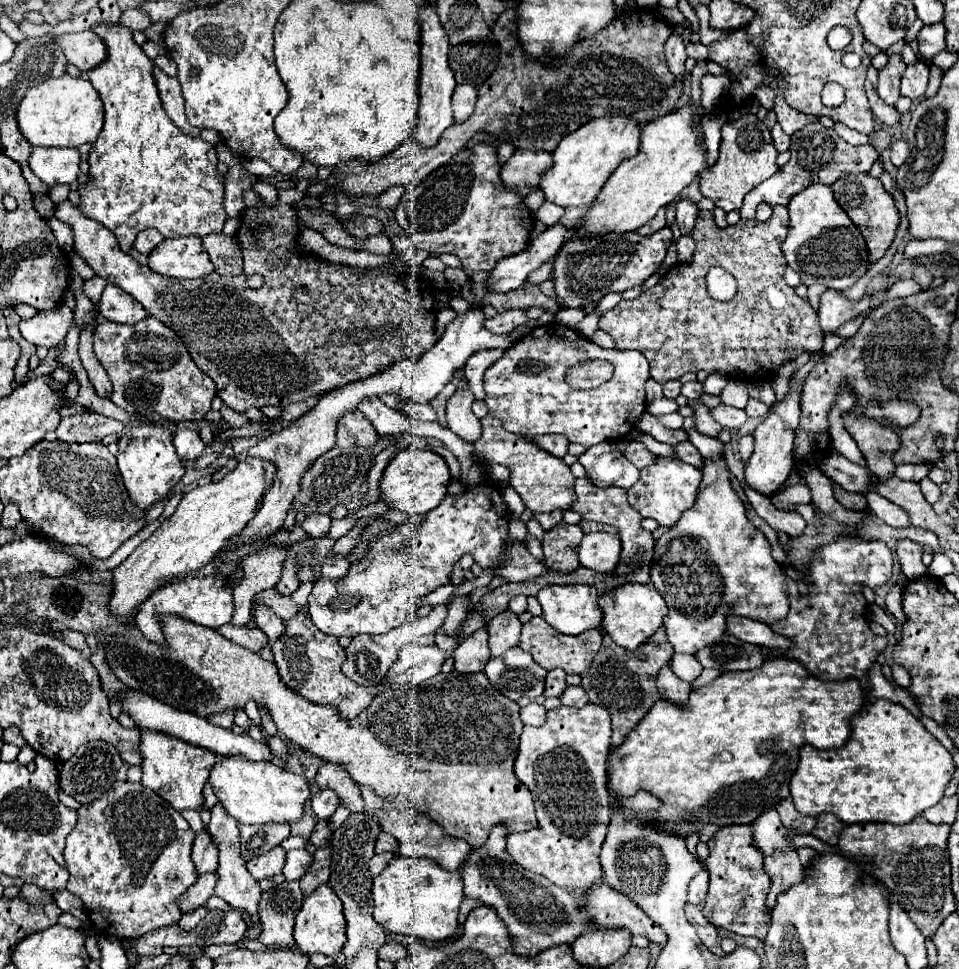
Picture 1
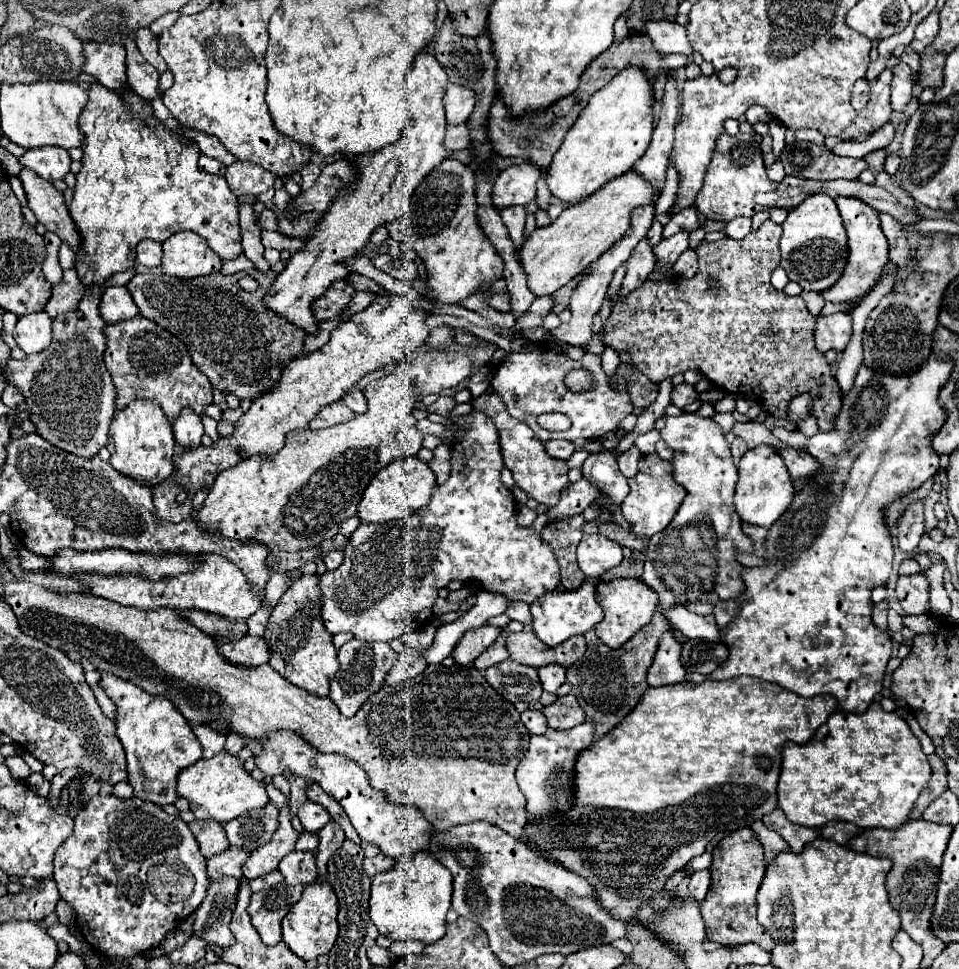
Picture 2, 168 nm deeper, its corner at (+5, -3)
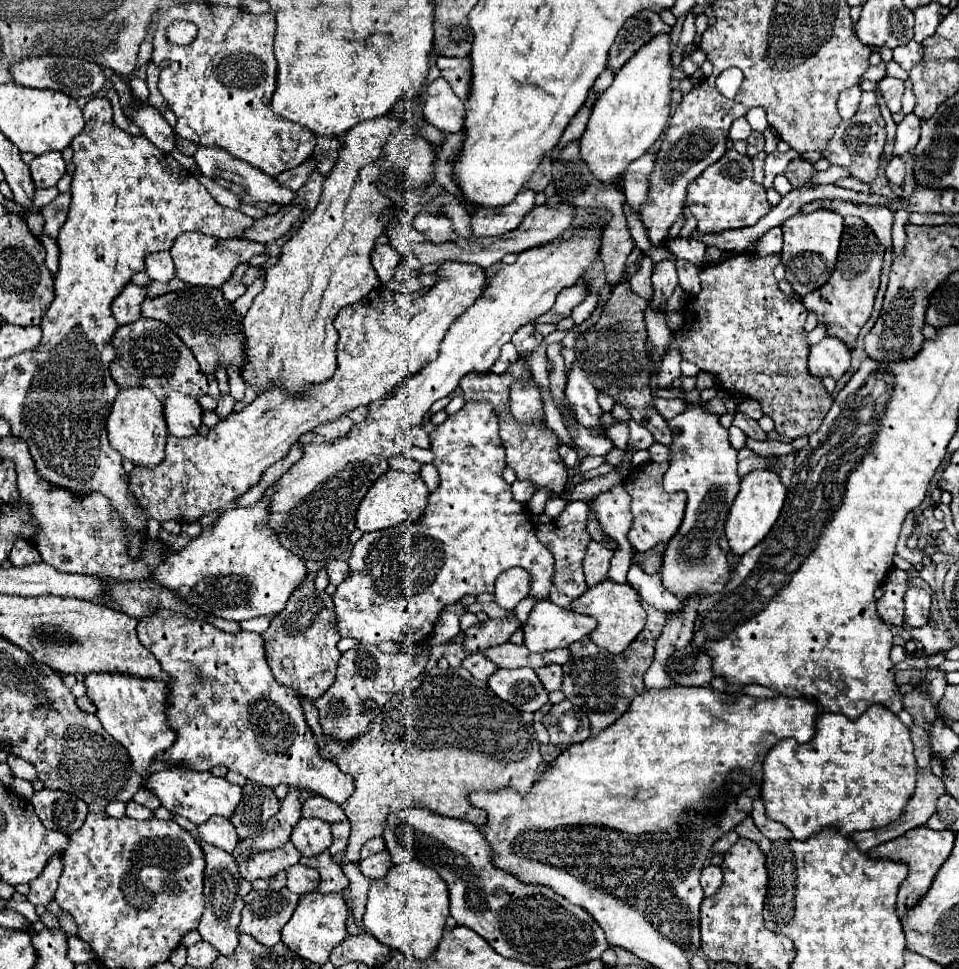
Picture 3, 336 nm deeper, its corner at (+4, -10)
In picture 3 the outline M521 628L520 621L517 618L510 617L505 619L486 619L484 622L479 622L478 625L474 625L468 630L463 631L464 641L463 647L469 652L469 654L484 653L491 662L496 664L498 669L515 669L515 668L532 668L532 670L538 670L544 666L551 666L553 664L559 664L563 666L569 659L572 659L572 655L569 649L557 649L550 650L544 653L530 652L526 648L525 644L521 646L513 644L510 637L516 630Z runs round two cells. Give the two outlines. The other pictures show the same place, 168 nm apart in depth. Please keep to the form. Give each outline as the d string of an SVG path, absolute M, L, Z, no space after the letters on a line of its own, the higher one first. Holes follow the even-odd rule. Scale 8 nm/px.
M517 618L486 619L463 631L463 647L469 654L483 653L485 650L509 642L516 630L521 628Z
M510 641L500 646L494 646L494 648L485 650L483 653L491 662L496 664L498 669L527 667L532 668L532 670L538 670L538 668L551 666L553 664L563 666L569 659L572 659L569 649L557 649L544 653L534 653L530 652L525 644L518 646Z

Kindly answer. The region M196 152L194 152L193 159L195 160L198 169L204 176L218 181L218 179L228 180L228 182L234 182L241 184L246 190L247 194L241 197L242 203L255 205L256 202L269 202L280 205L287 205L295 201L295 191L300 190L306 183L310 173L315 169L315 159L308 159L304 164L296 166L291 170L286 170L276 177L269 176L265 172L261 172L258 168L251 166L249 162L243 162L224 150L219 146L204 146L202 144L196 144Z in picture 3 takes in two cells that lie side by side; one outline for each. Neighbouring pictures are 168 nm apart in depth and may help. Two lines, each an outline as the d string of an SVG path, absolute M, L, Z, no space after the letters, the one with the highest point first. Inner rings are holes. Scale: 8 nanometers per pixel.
M196 144L195 147L196 152L194 152L193 159L201 174L214 181L224 179L228 180L228 182L241 184L247 190L246 196L241 197L242 203L255 205L256 202L269 202L287 205L295 201L295 192L285 189L285 186L278 184L275 177L261 172L258 168L254 168L249 162L243 162L239 158L232 156L228 150L219 148L219 146L204 146L202 144Z
M314 158L308 159L304 164L278 174L275 179L278 184L285 186L285 189L290 189L291 192L298 191L304 186L310 173L314 171L315 165Z

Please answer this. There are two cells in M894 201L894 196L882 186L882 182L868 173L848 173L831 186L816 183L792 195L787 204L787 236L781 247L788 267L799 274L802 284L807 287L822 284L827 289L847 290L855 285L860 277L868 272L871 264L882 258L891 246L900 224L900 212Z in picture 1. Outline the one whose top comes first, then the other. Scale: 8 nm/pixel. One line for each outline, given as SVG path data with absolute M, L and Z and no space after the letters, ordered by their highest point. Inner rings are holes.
M848 173L831 184L831 189L836 202L864 236L870 263L875 263L891 246L899 227L898 224L900 224L900 212L896 208L894 196L882 186L882 182L878 178L874 178L868 173Z
M816 183L788 201L789 223L781 250L802 284L822 284L827 289L845 291L855 285L871 267L864 236L834 198L831 186Z

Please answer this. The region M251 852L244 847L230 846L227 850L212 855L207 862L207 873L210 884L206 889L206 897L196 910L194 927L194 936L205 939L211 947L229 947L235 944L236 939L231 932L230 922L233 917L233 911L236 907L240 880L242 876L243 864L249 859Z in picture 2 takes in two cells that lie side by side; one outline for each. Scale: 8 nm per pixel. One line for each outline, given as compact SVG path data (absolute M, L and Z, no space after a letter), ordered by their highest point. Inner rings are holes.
M230 846L227 850L212 855L207 862L207 873L210 882L216 882L221 878L242 876L243 864L249 859L251 852L244 847Z
M234 876L224 877L216 882L210 882L206 889L206 897L195 912L194 936L205 939L211 947L225 948L233 946L236 942L230 929L230 922L236 907L240 880L244 880L244 876L240 876L240 878Z

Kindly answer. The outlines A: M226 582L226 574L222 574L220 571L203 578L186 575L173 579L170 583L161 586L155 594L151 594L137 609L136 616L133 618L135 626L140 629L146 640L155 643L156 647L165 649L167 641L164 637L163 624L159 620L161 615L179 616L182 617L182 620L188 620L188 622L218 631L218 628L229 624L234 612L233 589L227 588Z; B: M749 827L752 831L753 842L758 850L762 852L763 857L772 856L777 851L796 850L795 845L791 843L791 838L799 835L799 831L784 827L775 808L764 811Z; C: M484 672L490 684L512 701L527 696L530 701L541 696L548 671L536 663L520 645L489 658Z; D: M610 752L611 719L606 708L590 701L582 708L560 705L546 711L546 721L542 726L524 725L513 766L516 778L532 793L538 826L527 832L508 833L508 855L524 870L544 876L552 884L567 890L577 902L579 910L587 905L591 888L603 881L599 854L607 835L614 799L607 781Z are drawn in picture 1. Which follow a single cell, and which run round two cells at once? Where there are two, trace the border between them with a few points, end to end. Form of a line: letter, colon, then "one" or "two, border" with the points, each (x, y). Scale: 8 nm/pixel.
A: one
B: one
C: one
D: one

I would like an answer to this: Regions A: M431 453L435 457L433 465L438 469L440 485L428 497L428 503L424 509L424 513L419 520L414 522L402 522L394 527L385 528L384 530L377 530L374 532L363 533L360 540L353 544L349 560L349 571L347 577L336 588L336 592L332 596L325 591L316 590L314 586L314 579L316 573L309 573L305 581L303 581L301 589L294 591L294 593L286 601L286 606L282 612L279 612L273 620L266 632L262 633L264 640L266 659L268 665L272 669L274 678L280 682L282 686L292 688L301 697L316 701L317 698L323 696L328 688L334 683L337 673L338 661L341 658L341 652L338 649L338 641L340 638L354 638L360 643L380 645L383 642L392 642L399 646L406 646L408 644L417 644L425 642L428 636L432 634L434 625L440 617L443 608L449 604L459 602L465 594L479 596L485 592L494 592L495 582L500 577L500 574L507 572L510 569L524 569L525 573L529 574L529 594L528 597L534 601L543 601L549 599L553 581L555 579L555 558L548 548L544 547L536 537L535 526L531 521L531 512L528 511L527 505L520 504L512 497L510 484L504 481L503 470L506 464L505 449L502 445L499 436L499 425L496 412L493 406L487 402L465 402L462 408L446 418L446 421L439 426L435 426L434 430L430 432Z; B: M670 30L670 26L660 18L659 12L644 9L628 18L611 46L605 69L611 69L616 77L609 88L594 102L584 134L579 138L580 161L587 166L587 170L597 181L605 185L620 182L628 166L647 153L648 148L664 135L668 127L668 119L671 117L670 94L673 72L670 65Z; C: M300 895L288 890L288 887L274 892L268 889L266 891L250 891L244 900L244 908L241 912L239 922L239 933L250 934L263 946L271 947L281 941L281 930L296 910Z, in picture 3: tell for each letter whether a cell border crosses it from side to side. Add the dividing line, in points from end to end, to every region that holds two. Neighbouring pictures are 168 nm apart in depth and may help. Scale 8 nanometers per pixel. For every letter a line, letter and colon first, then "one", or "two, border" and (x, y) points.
A: two, border (331, 596), (332, 609), (335, 613), (336, 621), (334, 625), (336, 633), (340, 637)
B: two, border (668, 35), (659, 34), (655, 36), (642, 45), (614, 72)
C: one

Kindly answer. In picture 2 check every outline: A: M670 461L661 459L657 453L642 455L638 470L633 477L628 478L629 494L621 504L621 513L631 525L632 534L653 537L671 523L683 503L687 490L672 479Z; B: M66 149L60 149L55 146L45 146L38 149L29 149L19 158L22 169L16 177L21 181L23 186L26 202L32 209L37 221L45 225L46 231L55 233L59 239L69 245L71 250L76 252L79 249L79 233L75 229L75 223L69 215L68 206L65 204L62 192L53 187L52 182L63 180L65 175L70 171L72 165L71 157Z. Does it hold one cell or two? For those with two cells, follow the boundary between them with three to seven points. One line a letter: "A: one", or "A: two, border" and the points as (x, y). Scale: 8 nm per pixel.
A: one
B: two, border (23, 167), (33, 170), (40, 177), (51, 182)

